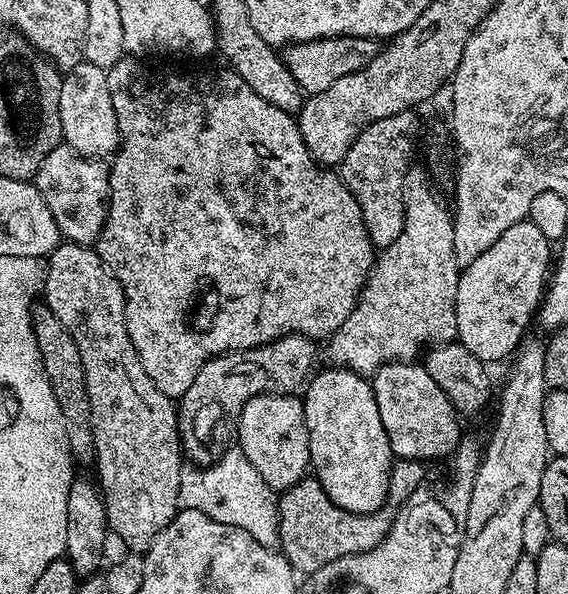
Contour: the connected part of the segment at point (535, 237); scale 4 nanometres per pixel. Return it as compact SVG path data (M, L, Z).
M529 220L512 224L512 228L508 228L508 232L504 232L496 244L492 244L492 248L480 252L480 256L476 256L476 260L472 260L472 264L468 264L459 273L456 288L457 341L484 363L493 364L501 358L509 359L527 333L526 325L535 317L551 264L552 243L546 239L544 232L540 232L540 228L536 228L536 224Z

